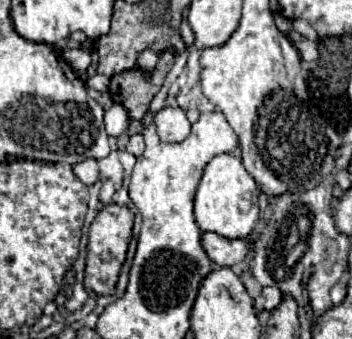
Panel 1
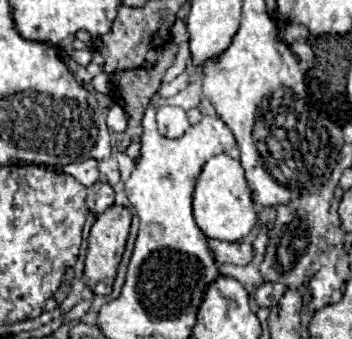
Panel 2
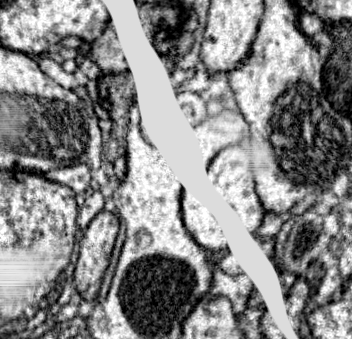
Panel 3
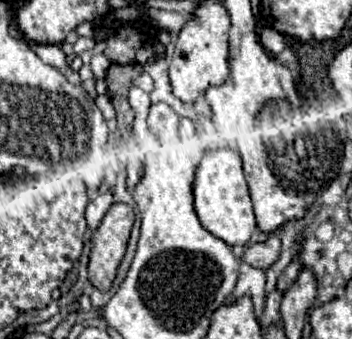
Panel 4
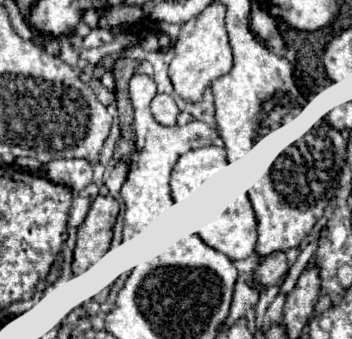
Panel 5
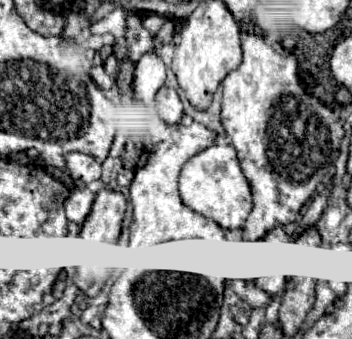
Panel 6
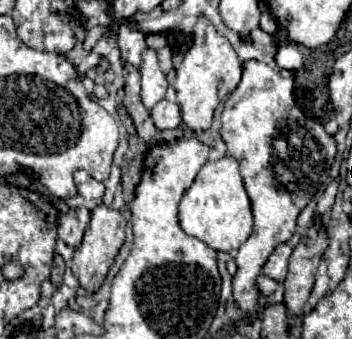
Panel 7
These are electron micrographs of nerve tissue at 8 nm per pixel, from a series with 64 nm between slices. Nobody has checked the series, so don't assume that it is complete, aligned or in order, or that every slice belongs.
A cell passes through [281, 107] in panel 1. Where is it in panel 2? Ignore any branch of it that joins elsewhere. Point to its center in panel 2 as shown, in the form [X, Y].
[256, 87]

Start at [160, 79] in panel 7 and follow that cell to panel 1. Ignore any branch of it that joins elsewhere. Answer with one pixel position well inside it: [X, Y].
[165, 277]

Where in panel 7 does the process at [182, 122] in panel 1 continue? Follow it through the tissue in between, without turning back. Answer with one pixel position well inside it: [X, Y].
[167, 116]

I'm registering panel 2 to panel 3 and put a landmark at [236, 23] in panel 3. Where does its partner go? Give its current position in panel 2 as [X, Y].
[213, 36]

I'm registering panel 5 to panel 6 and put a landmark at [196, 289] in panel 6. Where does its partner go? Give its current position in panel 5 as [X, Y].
[203, 288]

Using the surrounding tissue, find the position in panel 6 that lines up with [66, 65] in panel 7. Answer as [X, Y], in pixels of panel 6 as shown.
[67, 48]

